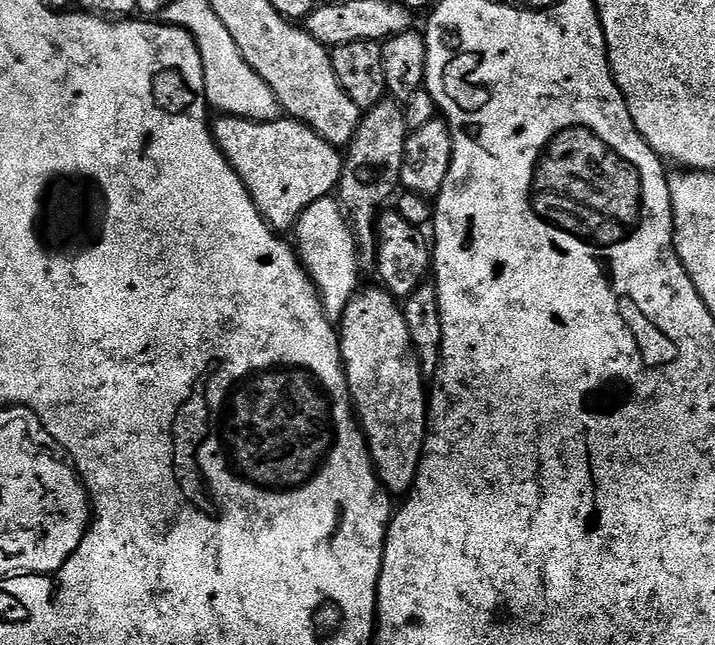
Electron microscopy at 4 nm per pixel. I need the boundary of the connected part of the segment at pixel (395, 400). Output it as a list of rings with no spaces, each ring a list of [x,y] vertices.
[[[375,287],[357,291],[346,306],[338,324],[340,357],[344,359],[348,395],[366,437],[376,475],[389,493],[408,494],[416,483],[416,469],[420,467],[428,435],[430,400],[426,395],[426,377],[420,370],[416,349],[412,347],[404,309],[387,288]]]

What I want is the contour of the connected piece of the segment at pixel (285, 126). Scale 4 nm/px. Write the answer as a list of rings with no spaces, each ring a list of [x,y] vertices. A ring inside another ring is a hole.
[[[237,116],[219,117],[220,121],[211,125],[212,135],[220,153],[228,159],[228,165],[240,176],[246,190],[252,196],[259,212],[264,213],[264,220],[277,233],[284,234],[295,225],[296,219],[314,202],[331,197],[337,191],[340,175],[344,169],[344,156],[335,144],[326,142],[310,126],[300,120],[277,118],[275,120],[243,120]],[[272,152],[280,152],[280,156],[268,156]]]

